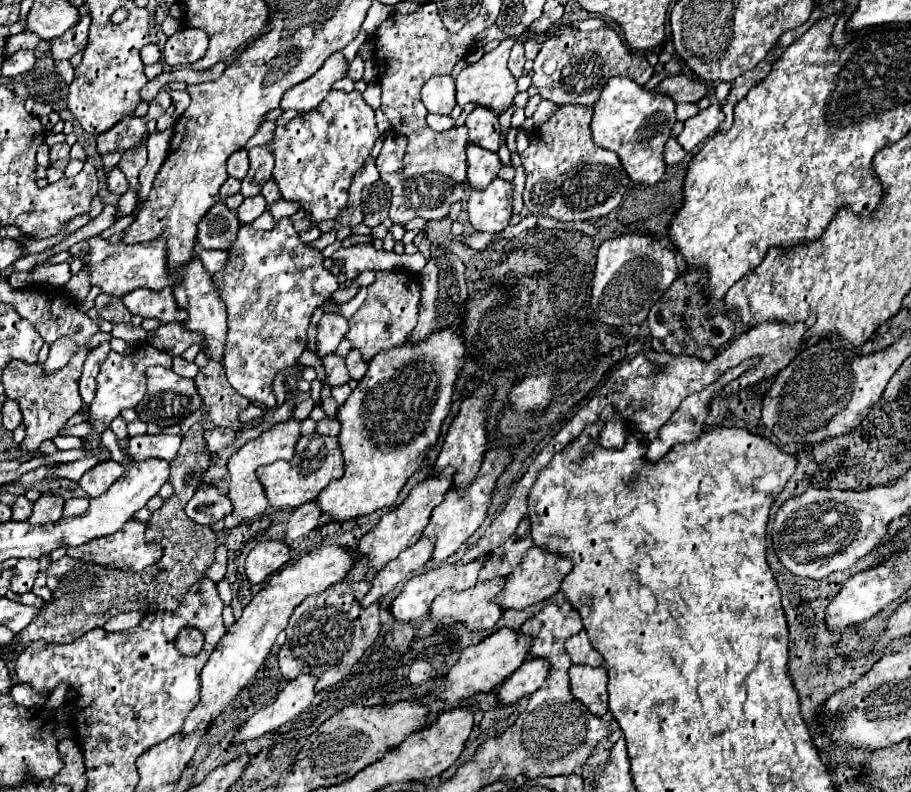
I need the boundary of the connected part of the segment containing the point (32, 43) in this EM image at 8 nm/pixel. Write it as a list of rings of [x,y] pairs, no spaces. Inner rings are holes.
[[[17,34],[17,36],[9,36],[7,38],[7,44],[5,44],[5,56],[17,52],[17,50],[23,50],[23,48],[35,48],[37,42],[41,38],[35,36],[35,34]]]

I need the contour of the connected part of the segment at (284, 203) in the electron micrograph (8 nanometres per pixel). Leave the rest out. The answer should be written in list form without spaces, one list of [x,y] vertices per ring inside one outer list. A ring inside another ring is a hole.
[[[277,200],[273,206],[271,206],[271,214],[275,218],[275,222],[281,218],[281,216],[293,216],[297,210],[301,208],[299,202],[289,202],[289,200]]]

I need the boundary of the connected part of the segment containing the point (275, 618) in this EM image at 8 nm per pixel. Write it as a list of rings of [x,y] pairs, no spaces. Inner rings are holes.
[[[325,546],[305,554],[295,564],[281,568],[269,578],[267,586],[245,606],[243,616],[229,628],[229,632],[223,636],[223,640],[213,650],[209,662],[205,664],[201,672],[201,700],[185,718],[185,724],[181,728],[183,736],[195,732],[199,724],[213,724],[213,720],[223,712],[223,708],[229,706],[235,696],[247,686],[247,682],[257,674],[259,666],[271,652],[277,634],[287,626],[289,616],[293,612],[291,608],[301,604],[305,596],[317,594],[329,588],[331,584],[341,582],[351,564],[353,558],[343,548]]]

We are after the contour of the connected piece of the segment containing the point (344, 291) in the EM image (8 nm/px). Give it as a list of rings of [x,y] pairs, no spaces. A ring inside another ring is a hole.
[[[357,286],[339,288],[337,292],[333,292],[333,294],[331,294],[331,298],[329,298],[329,300],[331,300],[331,302],[337,302],[337,304],[341,304],[341,302],[349,302],[349,300],[351,300],[351,298],[357,294],[357,290],[359,290]]]

